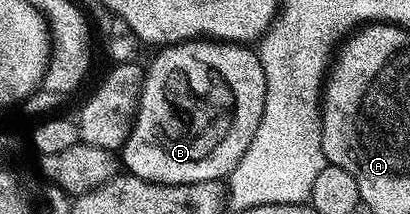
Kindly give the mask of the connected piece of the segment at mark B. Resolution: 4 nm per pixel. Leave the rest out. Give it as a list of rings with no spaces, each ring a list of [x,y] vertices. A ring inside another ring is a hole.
[[[199,37],[163,46],[159,51],[162,52],[151,61],[150,67],[148,63],[145,68],[138,116],[128,141],[120,149],[125,170],[150,183],[164,185],[225,180],[240,157],[248,153],[248,145],[252,145],[264,113],[266,81],[257,50],[235,41]]]

